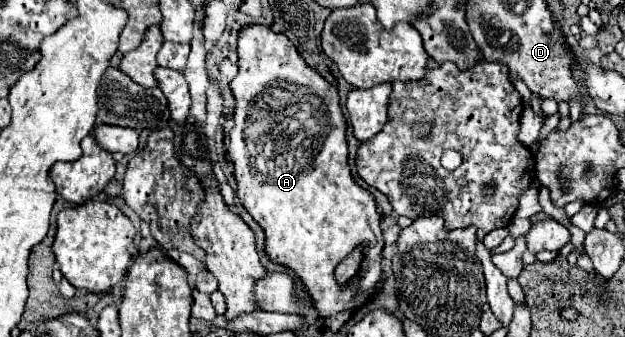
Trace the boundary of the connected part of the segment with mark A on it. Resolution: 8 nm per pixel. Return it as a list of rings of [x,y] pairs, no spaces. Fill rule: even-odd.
[[[244,25],[238,31],[238,69],[238,75],[230,81],[236,109],[228,159],[234,163],[240,203],[264,229],[270,259],[298,273],[320,317],[328,319],[344,309],[354,309],[356,299],[370,295],[382,277],[380,251],[384,241],[376,199],[350,173],[346,119],[338,103],[338,89],[302,59],[296,45],[284,33],[274,33],[266,25]],[[360,243],[366,245],[366,273],[362,271],[346,285],[338,285],[334,277],[336,265]]]

